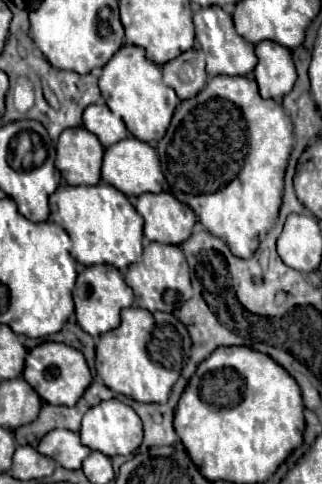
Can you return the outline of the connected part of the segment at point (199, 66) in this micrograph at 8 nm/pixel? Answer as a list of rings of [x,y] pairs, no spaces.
[[[189,49],[177,59],[165,63],[161,69],[165,85],[175,89],[179,99],[195,97],[195,93],[199,93],[199,89],[207,83],[205,57],[201,49]]]

